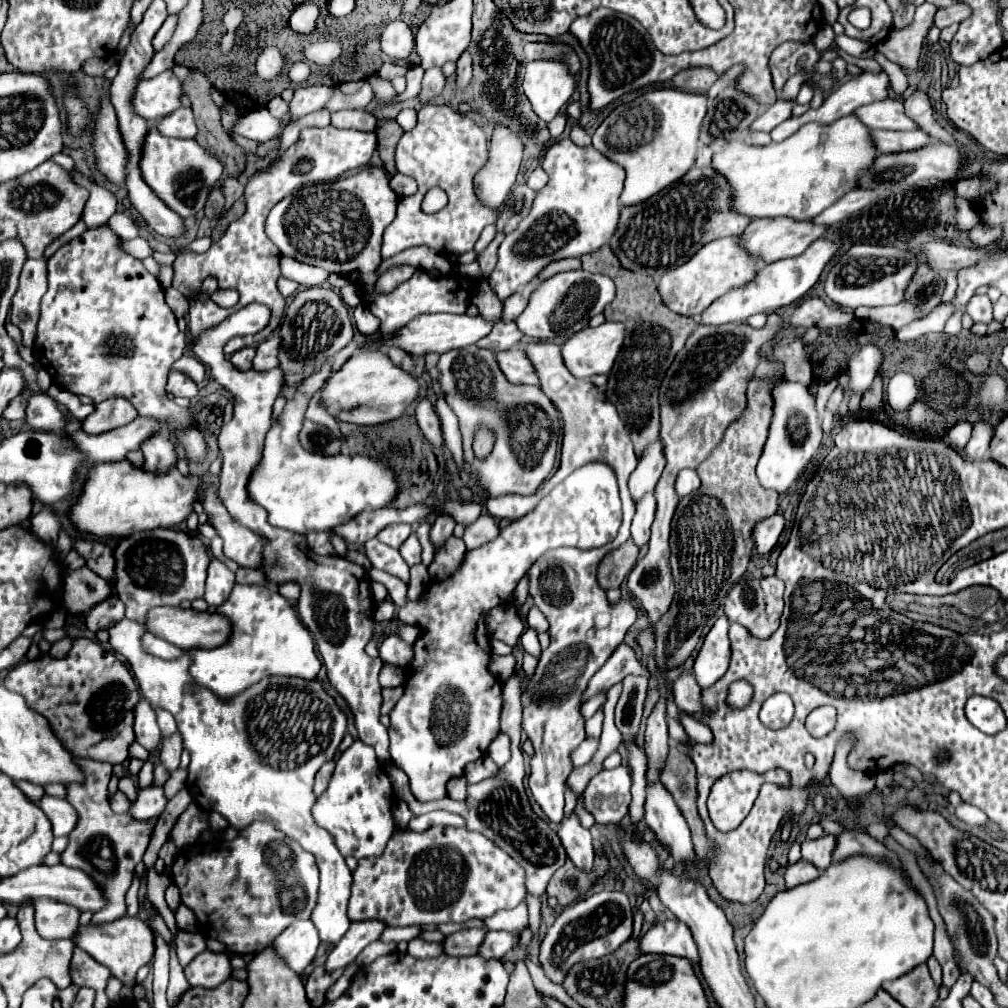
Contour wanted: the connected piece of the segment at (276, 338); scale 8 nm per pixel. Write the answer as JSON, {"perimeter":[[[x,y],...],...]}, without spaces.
{"perimeter":[[[275,332],[265,342],[257,346],[257,356],[253,360],[253,370],[271,370],[277,368],[277,352],[281,346],[281,336]]]}

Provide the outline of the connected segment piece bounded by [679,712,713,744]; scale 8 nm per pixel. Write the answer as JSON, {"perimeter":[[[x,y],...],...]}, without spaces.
{"perimeter":[[[681,712],[679,722],[681,722],[683,730],[687,732],[687,736],[689,736],[691,740],[695,740],[695,742],[699,742],[699,744],[709,744],[709,742],[713,740],[711,730],[709,730],[705,724],[693,720],[689,714],[683,714],[683,712]]]}

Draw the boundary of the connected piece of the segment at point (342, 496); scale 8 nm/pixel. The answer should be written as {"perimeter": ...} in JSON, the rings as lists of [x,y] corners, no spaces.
{"perimeter":[[[325,364],[325,368],[319,368],[317,372],[313,372],[313,376],[309,376],[309,380],[305,380],[305,384],[301,384],[301,388],[297,388],[297,396],[293,396],[285,404],[283,412],[277,416],[275,424],[267,432],[263,458],[261,458],[259,466],[253,470],[253,478],[247,484],[249,498],[267,510],[269,524],[275,528],[291,530],[297,534],[307,534],[311,530],[327,530],[327,528],[345,524],[347,520],[351,520],[355,514],[359,514],[363,510],[383,508],[397,496],[399,486],[395,482],[395,474],[381,460],[373,460],[369,456],[345,456],[345,454],[317,456],[317,454],[305,452],[305,448],[301,448],[297,436],[299,436],[299,428],[305,420],[307,404],[313,398],[313,394],[325,384],[325,380],[329,376],[331,376],[331,364]]]}

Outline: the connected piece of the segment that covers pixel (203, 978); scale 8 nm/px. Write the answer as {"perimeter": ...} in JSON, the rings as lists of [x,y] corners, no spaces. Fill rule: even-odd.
{"perimeter":[[[205,950],[197,954],[187,966],[185,966],[185,976],[191,986],[201,986],[201,988],[215,988],[221,982],[225,982],[231,976],[231,964],[227,954],[217,954],[211,950]]]}

